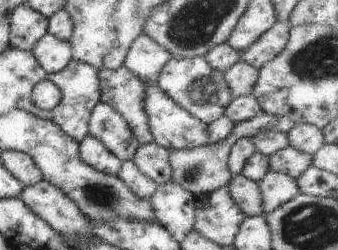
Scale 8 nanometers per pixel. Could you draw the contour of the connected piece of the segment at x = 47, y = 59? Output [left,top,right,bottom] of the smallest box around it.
[33,34,73,74]

